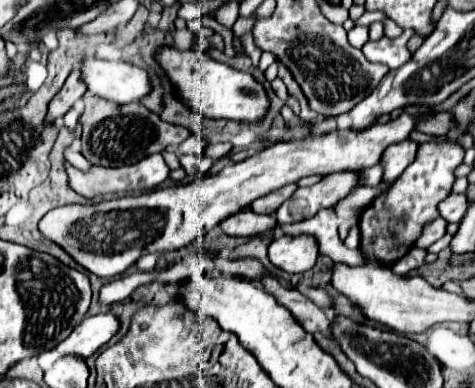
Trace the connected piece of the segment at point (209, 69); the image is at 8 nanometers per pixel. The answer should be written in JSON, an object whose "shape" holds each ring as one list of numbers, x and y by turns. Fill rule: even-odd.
{"shape":[[160,46,154,52,156,62,162,66,168,80,178,88,182,102,204,118,230,118,230,120,260,120,268,110,268,98,262,88,248,72,238,72,222,62,212,60,200,50,178,50]]}

